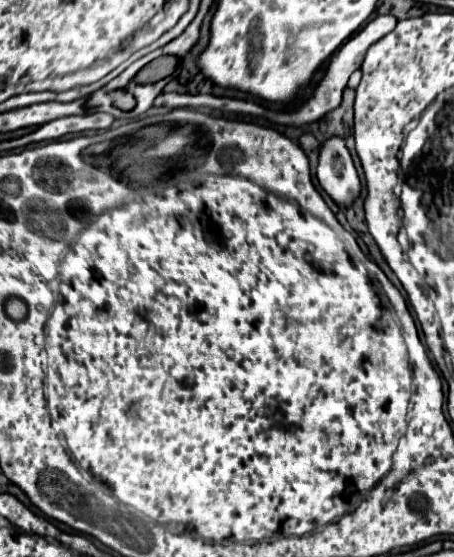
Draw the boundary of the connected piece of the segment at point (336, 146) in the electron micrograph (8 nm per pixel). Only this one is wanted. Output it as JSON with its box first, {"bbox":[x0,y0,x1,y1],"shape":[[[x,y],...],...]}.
{"bbox":[316,137,360,207],"shape":[[[330,137],[322,143],[316,177],[320,187],[336,203],[350,207],[352,201],[360,195],[360,179],[342,137]]]}

